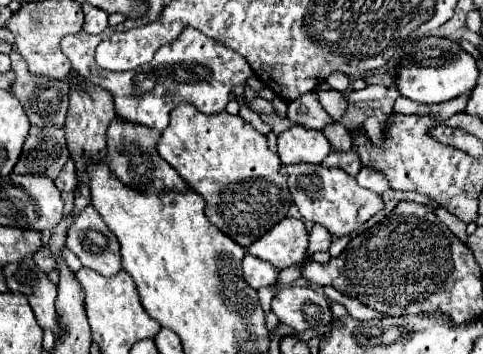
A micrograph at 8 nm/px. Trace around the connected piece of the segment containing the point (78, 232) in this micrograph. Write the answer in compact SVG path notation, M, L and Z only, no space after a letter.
M88 205L70 225L66 247L78 255L84 267L98 271L104 277L122 271L118 239L92 205Z

